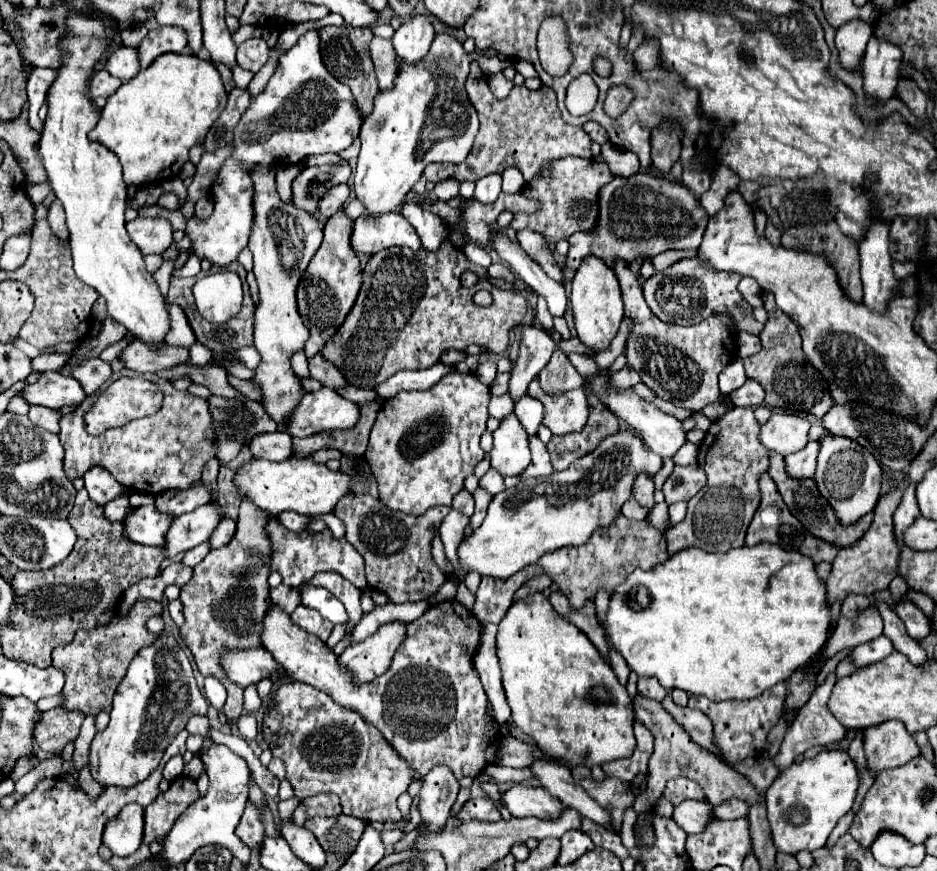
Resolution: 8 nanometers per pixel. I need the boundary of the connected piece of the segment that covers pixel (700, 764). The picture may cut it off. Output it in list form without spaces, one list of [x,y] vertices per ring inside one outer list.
[[[637,694],[633,700],[633,710],[635,710],[635,718],[641,724],[645,724],[655,736],[655,752],[649,760],[647,790],[635,800],[635,806],[633,806],[635,812],[651,810],[655,806],[655,802],[661,798],[665,782],[671,778],[677,778],[677,776],[687,776],[687,778],[695,780],[703,788],[707,800],[715,806],[729,800],[729,798],[739,798],[739,800],[745,800],[749,804],[759,804],[759,800],[765,798],[765,794],[759,792],[757,788],[753,788],[753,784],[749,784],[743,774],[735,772],[731,766],[727,766],[721,758],[711,754],[707,748],[695,744],[691,740],[691,736],[687,736],[687,732],[683,732],[683,728],[679,728],[679,724],[663,710],[663,706],[657,700],[651,700],[647,696]]]

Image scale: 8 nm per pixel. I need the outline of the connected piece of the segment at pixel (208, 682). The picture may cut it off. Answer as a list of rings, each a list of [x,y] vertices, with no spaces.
[[[213,676],[204,680],[204,693],[210,704],[220,712],[223,709],[227,692],[223,684]]]

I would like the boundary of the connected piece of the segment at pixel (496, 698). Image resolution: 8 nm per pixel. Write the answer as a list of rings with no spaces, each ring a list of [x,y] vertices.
[[[483,624],[481,630],[481,642],[475,654],[475,670],[481,676],[483,688],[487,692],[489,702],[493,704],[495,710],[495,718],[501,724],[509,722],[509,706],[505,702],[505,692],[503,692],[503,684],[501,684],[501,666],[499,666],[499,658],[497,658],[497,644],[495,644],[495,636],[497,636],[497,626],[495,624]]]

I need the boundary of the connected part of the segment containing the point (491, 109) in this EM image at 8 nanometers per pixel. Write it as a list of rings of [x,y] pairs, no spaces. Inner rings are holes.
[[[473,62],[465,88],[481,122],[473,150],[463,164],[427,164],[427,168],[423,170],[423,176],[427,180],[479,180],[491,172],[503,172],[507,166],[517,166],[523,172],[525,184],[531,184],[535,176],[541,176],[541,172],[559,158],[591,158],[589,134],[585,134],[583,128],[575,128],[563,122],[561,112],[557,108],[557,96],[550,87],[527,90],[525,86],[515,86],[507,98],[499,100],[491,94],[487,86],[487,76],[479,70],[477,62]]]

